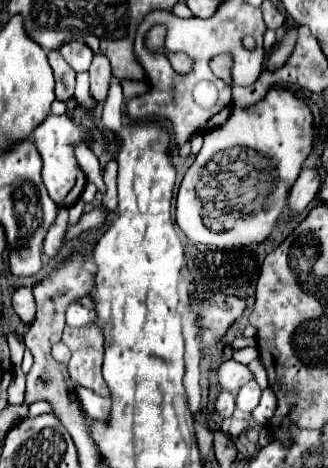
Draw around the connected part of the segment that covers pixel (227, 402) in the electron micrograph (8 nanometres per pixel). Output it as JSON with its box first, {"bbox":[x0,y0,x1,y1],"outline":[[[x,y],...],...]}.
{"bbox":[216,390,236,418],"outline":[[[222,390],[222,392],[216,396],[216,412],[218,412],[222,418],[230,418],[232,412],[234,412],[234,408],[236,408],[236,404],[234,404],[234,394]]]}

